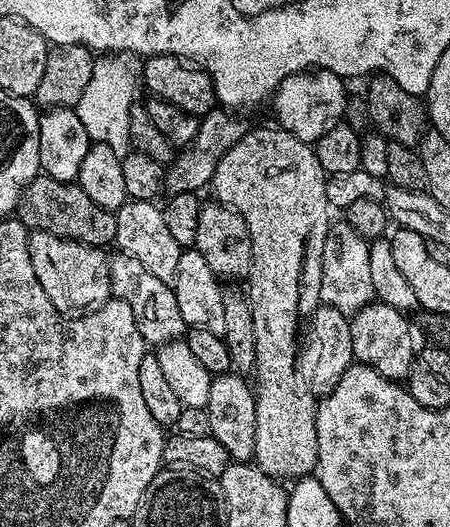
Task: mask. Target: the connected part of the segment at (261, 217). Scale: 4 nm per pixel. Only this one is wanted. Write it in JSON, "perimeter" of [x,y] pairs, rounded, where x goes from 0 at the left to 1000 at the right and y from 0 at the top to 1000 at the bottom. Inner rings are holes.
{"perimeter":[[[607,243],[607,247],[553,245],[544,250],[538,266],[529,266],[529,273],[520,273],[520,281],[511,281],[511,288],[502,288],[502,296],[493,296],[493,304],[484,304],[480,324],[467,347],[467,361],[473,361],[473,364],[489,374],[482,378],[487,378],[496,389],[533,406],[538,417],[547,417],[551,438],[556,440],[556,455],[560,457],[560,509],[556,526],[549,529],[549,535],[553,535],[551,543],[547,541],[547,564],[560,586],[560,598],[564,600],[564,676],[569,677],[569,700],[564,704],[564,746],[569,751],[564,877],[567,882],[578,886],[582,898],[596,899],[616,911],[633,911],[631,907],[664,911],[691,901],[696,894],[700,894],[702,875],[707,873],[707,827],[702,825],[704,757],[676,734],[676,727],[667,723],[667,704],[662,700],[662,636],[671,626],[671,603],[667,611],[667,526],[676,520],[676,465],[682,463],[684,450],[691,448],[693,436],[711,435],[711,440],[720,440],[727,438],[733,427],[733,416],[729,416],[733,393],[724,380],[727,347],[729,338],[707,307],[700,283],[696,283],[687,271],[656,262],[642,247],[624,247],[620,243]]]}

